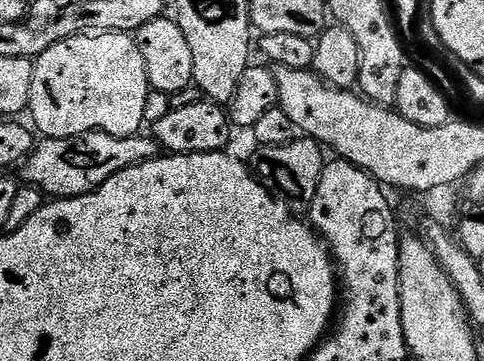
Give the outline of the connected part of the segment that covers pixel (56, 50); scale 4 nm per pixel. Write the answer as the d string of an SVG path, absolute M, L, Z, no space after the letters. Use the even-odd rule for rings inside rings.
M114 31L80 32L73 37L67 37L64 41L54 41L48 49L34 58L35 70L33 71L33 87L31 88L31 104L29 106L29 117L35 120L34 128L44 138L49 137L81 137L84 133L108 133L114 137L133 137L140 132L143 125L143 116L147 113L147 72L145 71L145 59L141 59L141 51L137 47L134 36L130 33L116 33Z

